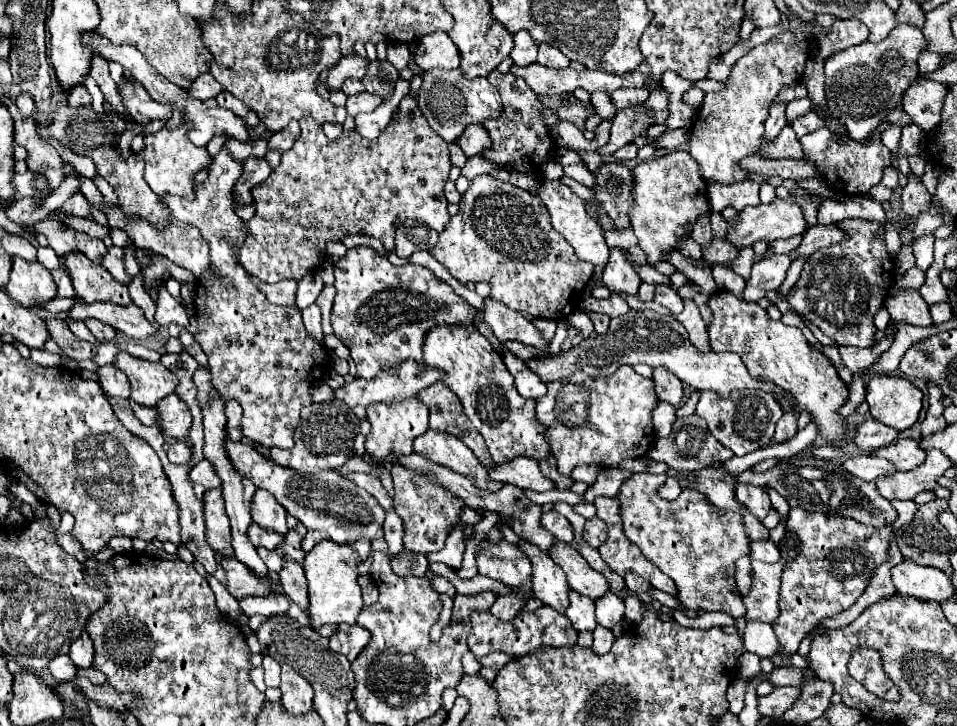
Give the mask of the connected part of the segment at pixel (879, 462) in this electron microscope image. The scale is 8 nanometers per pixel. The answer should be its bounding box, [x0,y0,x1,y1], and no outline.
[844,456,896,480]

